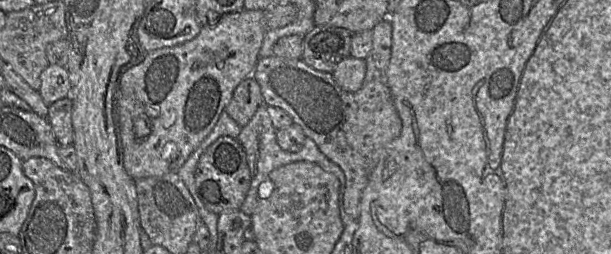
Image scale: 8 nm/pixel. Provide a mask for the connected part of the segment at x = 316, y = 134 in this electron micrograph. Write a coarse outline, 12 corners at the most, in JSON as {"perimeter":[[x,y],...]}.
{"perimeter":[[389,17],[356,92],[302,59],[259,58],[263,103],[287,112],[341,169],[359,219],[402,131],[387,78]]}

